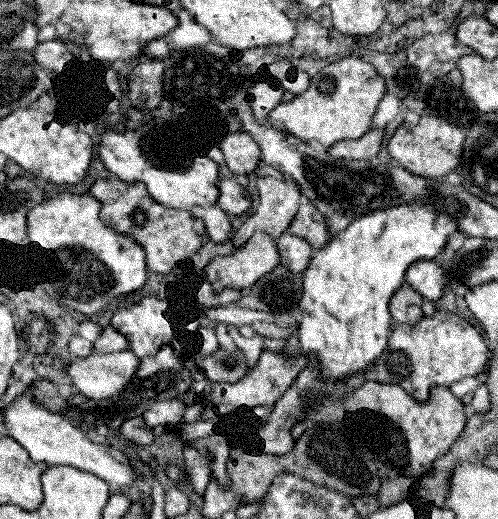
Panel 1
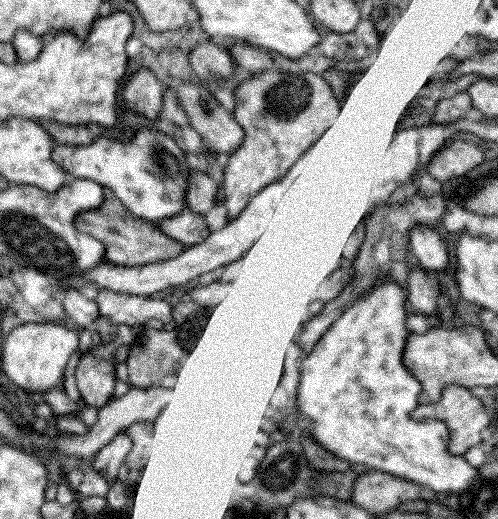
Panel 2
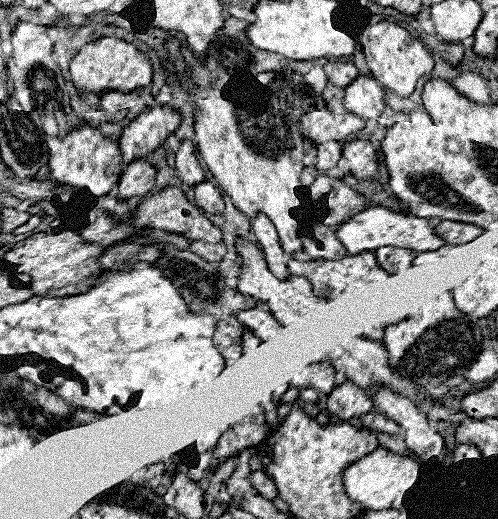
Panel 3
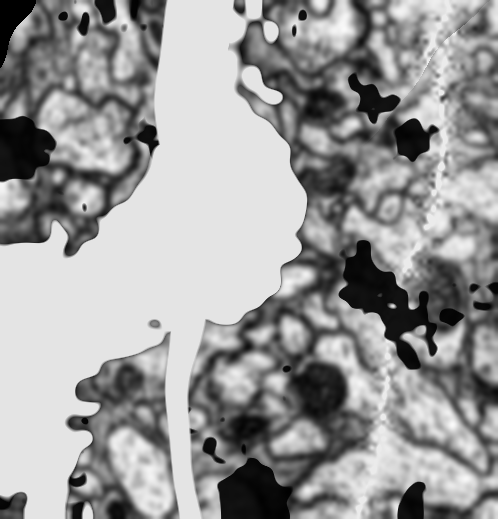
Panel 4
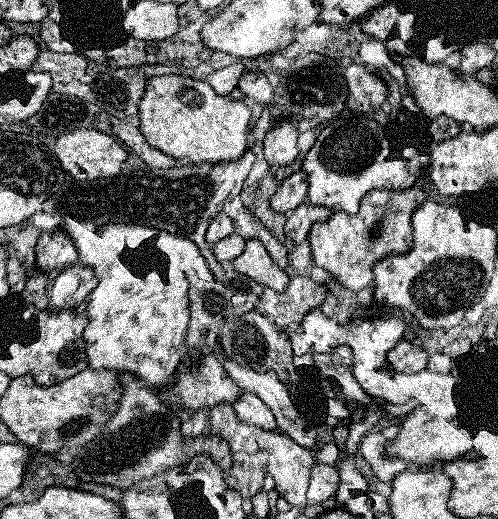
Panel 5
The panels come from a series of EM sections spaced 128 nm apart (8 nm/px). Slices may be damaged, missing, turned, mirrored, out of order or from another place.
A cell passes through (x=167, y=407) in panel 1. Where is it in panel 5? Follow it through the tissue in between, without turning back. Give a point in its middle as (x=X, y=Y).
(x=334, y=409)

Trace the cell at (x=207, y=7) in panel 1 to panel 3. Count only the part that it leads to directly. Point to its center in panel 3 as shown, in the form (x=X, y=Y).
(x=304, y=24)

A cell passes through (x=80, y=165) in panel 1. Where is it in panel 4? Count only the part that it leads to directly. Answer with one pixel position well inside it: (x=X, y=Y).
(x=428, y=409)

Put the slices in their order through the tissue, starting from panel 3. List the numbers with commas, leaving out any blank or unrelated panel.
3, 2, 4, 5, 1

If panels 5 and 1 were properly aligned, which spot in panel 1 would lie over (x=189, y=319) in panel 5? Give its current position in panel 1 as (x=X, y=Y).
(x=295, y=352)

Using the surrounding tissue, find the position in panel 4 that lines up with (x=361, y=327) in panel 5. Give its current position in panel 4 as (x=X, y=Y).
(x=387, y=251)

